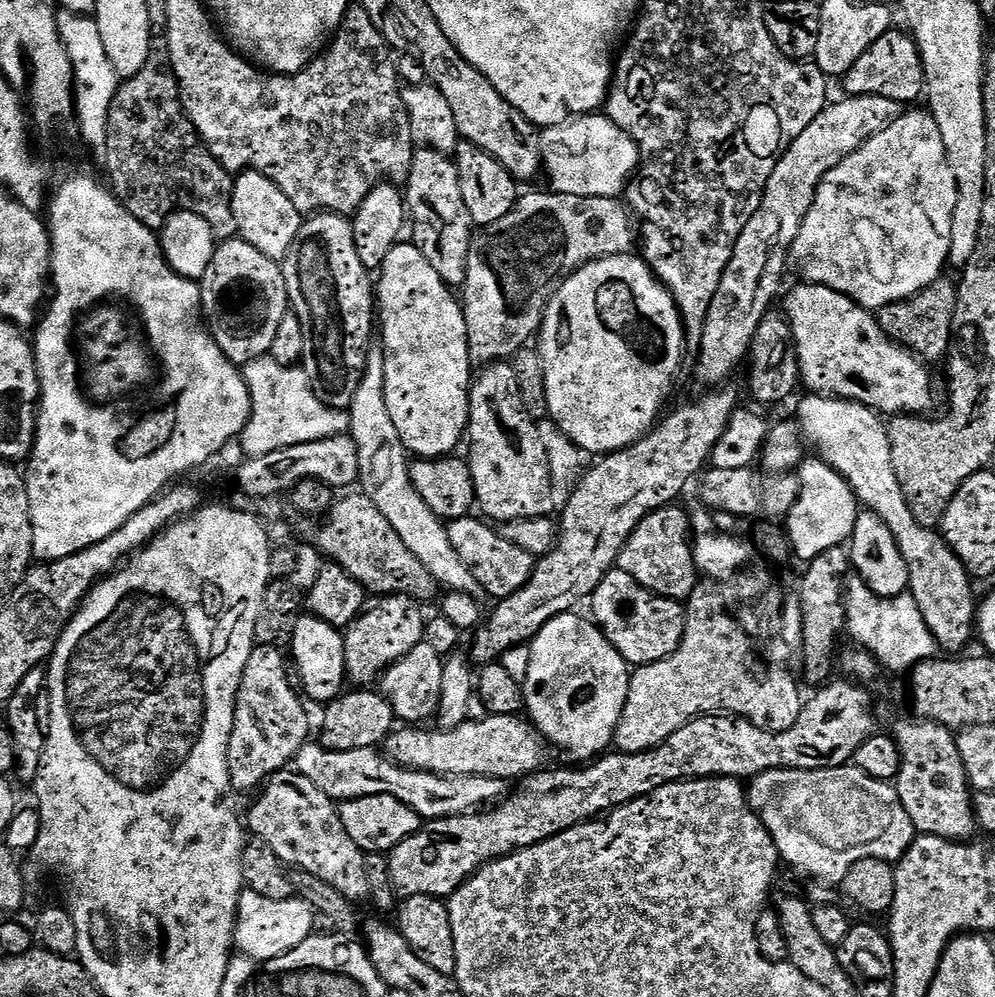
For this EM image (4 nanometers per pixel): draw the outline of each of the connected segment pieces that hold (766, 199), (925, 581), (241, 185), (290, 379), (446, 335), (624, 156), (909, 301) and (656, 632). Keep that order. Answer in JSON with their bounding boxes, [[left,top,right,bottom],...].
[[696,96,902,386],[798,394,978,653],[232,170,302,261],[238,358,350,458],[374,242,474,457],[539,114,640,197],[875,278,957,361],[590,570,686,666]]

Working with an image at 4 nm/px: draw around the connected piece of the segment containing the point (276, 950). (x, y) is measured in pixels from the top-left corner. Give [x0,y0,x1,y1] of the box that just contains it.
[234,890,314,962]

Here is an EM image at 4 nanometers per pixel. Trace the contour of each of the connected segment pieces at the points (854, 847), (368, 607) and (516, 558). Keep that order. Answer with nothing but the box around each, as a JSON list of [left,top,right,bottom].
[[746,766,918,864],[343,594,426,686],[447,516,537,601]]

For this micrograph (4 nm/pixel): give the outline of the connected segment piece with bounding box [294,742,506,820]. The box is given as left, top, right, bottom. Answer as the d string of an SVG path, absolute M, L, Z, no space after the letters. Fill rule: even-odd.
M306 742L296 755L294 768L334 802L386 794L396 798L403 805L410 806L422 820L461 816L463 812L470 812L499 801L506 792L505 781L491 780L488 776L440 776L432 772L403 768L377 747L330 751L318 742Z

